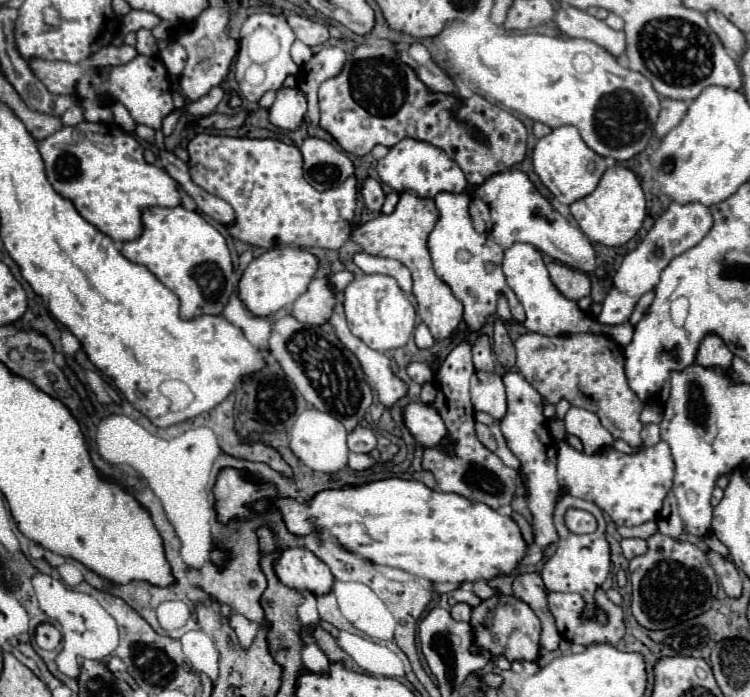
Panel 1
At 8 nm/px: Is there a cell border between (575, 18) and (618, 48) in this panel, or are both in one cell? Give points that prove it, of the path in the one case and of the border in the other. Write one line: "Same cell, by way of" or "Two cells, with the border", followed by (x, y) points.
Same cell, by way of (597, 27)

